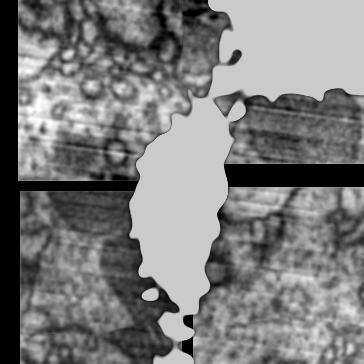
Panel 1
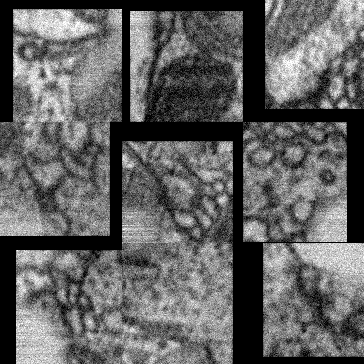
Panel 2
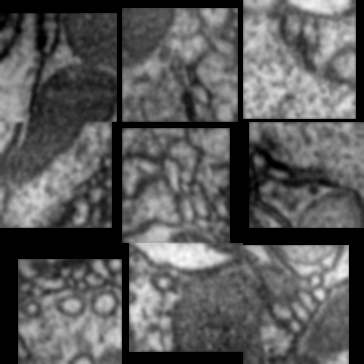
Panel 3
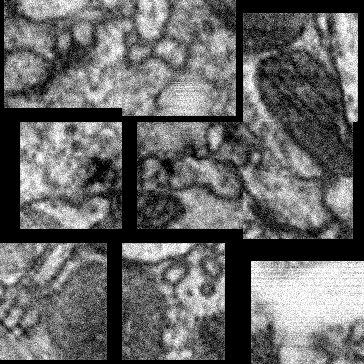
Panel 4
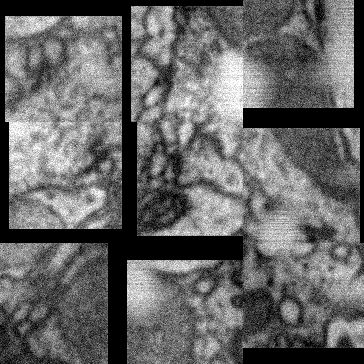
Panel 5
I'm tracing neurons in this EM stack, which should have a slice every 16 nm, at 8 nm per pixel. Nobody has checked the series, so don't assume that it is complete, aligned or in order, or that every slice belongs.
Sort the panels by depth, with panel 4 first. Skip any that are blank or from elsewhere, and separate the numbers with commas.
4, 5, 3, 2, 1

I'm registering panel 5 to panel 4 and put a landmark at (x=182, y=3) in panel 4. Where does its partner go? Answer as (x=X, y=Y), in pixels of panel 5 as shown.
(x=190, y=24)

